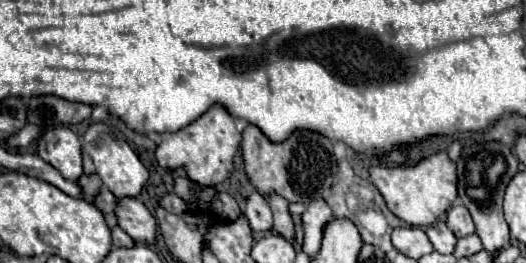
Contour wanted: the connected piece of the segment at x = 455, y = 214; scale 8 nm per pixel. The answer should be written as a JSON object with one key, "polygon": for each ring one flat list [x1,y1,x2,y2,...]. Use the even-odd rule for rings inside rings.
{"polygon":[[457,204,457,206,453,206,453,208,447,210,447,226,453,230,453,234,457,238,475,232,473,218,471,218,469,210,463,204]]}

